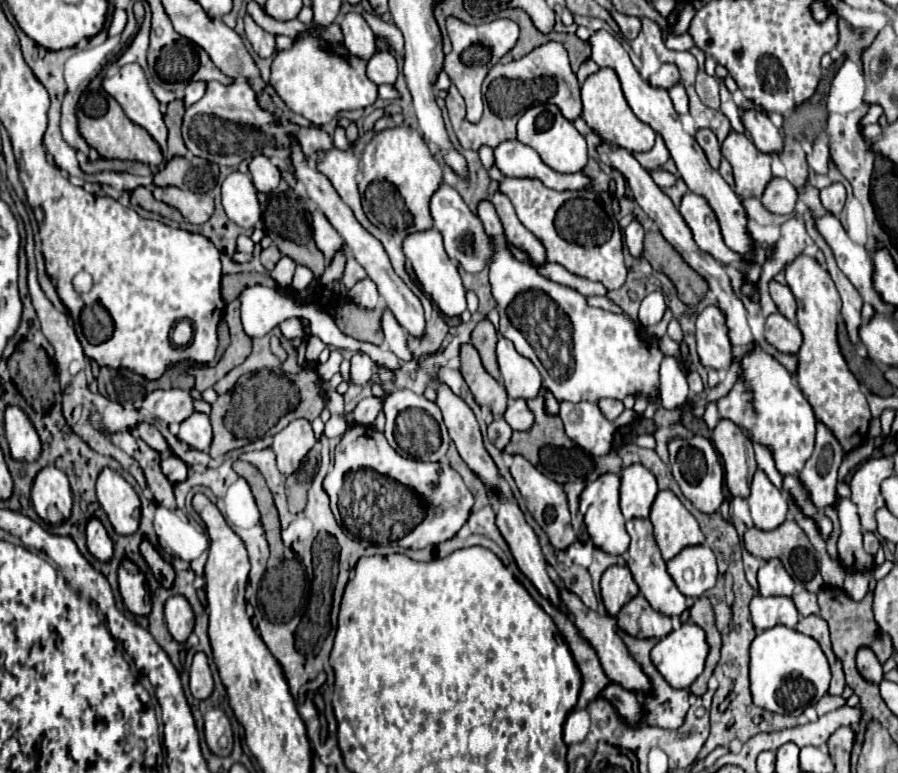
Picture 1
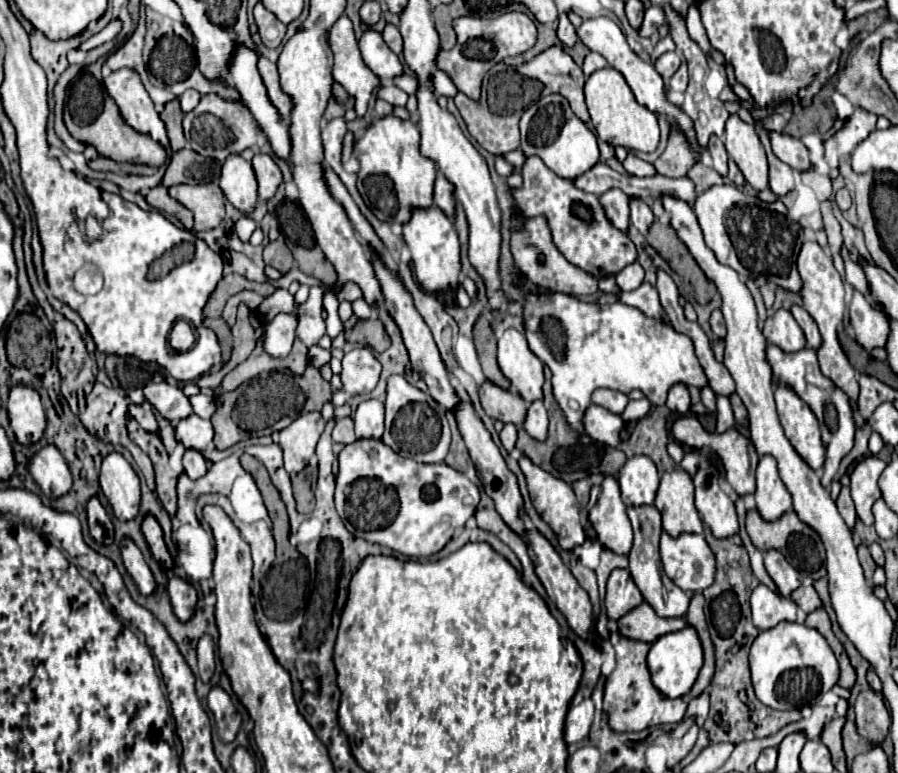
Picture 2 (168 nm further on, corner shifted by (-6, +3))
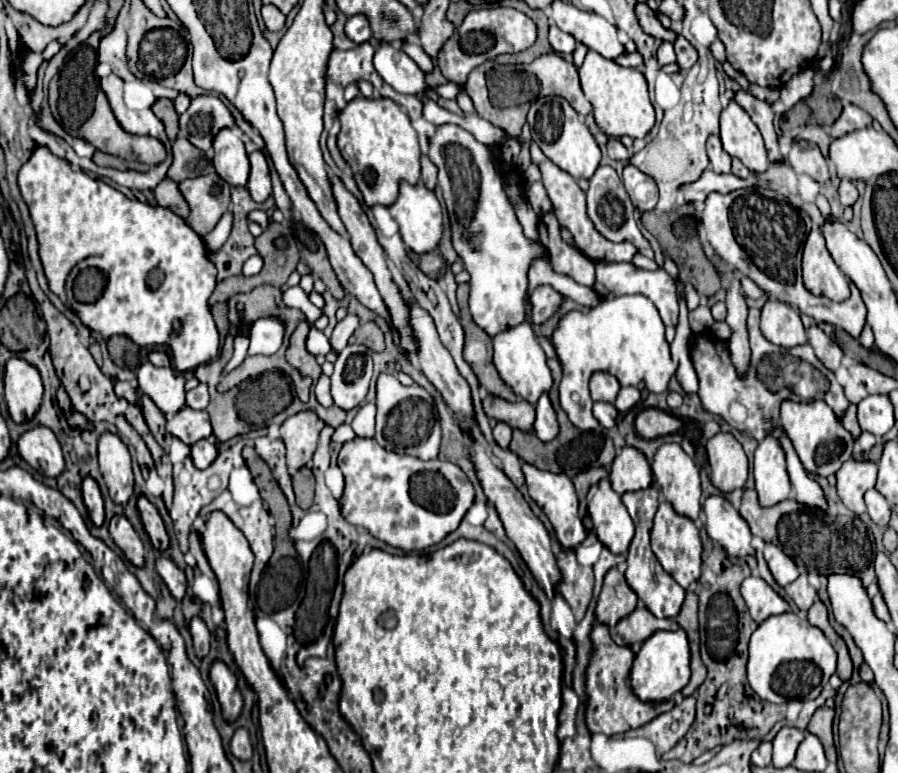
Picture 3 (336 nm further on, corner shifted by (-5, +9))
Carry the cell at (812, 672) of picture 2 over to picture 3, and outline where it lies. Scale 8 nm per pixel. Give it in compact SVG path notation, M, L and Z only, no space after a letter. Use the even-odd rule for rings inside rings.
M793 612L769 616L751 636L747 680L753 692L769 702L783 704L789 700L807 700L813 692L829 682L835 674L837 654L825 634Z

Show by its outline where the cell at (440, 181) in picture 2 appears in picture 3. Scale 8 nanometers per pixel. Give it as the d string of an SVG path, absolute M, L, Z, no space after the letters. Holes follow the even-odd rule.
M425 154L421 156L421 180L429 190L435 190L435 186L437 186L437 168L431 162L431 158L425 156Z

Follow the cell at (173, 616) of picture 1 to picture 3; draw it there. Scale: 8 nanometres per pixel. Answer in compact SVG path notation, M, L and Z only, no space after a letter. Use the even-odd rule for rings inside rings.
M161 556L161 558L157 560L157 572L159 572L159 576L163 578L163 582L167 584L171 596L173 596L175 600L183 600L185 590L187 590L185 572L179 570L179 568L171 562L171 558L167 558L167 556Z

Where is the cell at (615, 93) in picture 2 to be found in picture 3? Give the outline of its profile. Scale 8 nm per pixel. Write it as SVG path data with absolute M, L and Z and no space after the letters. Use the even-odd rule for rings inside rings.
M589 50L583 66L579 68L579 78L587 100L593 104L595 122L599 130L609 138L645 138L649 130L655 126L655 110L649 102L647 82L641 72L633 68L623 68L613 60L607 60L601 54Z

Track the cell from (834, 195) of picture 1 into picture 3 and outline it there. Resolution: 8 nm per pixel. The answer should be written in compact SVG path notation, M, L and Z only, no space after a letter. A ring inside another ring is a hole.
M841 180L837 192L839 192L839 198L841 198L841 204L843 204L843 206L853 206L855 200L859 198L857 188L855 188L849 180Z

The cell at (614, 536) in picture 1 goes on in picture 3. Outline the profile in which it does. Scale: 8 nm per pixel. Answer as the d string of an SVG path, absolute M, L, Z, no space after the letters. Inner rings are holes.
M609 478L601 480L597 489L598 485L592 486L586 496L588 514L593 520L597 538L613 554L625 554L635 534L633 520L621 502L621 496L611 488Z

